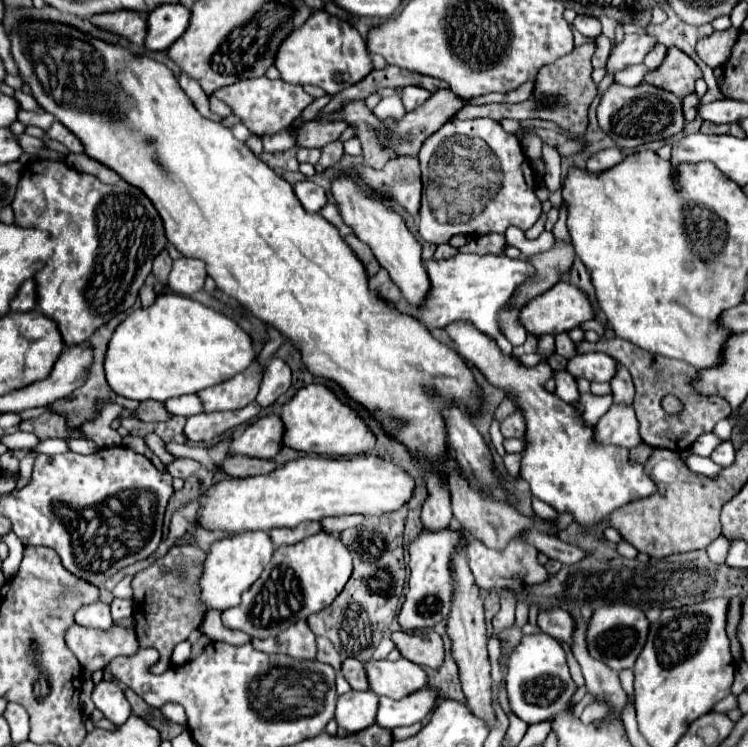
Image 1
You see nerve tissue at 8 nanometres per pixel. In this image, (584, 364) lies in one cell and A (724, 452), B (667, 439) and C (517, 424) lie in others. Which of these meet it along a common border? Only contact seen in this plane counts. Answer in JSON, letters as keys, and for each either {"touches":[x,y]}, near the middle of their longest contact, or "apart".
{"A":"apart","B":{"touches":[600,351]},"C":"apart"}

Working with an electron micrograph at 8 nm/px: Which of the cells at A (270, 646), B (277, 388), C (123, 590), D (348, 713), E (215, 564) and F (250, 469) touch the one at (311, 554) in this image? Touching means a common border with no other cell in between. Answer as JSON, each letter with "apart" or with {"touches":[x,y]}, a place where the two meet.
{"A":{"touches":[280,632]},"B":"apart","C":"apart","D":"apart","E":{"touches":[253,583]},"F":"apart"}

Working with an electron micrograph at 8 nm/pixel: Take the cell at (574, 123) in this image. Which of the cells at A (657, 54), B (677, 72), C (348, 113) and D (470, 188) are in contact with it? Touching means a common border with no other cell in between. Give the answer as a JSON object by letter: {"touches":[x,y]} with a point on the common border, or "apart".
{"A":"apart","B":"apart","C":{"touches":[459,110]},"D":{"touches":[477,117]}}

